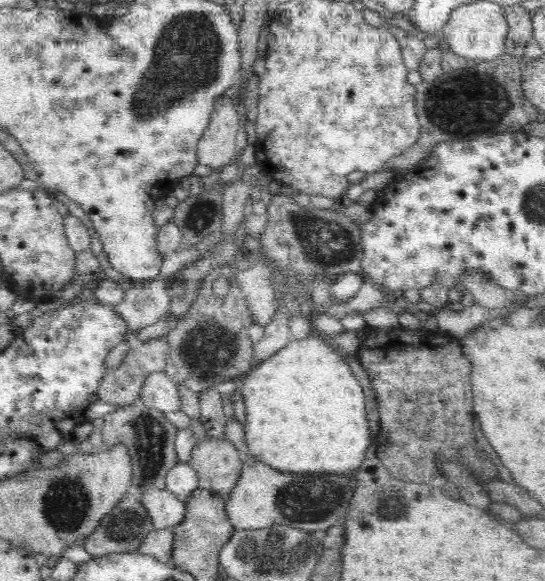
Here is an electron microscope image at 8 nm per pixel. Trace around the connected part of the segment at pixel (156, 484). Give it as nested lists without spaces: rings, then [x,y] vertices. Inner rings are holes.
[[[137,400],[136,403],[121,406],[120,411],[106,414],[103,420],[103,447],[110,449],[121,443],[128,448],[133,465],[132,490],[137,494],[148,489],[166,488],[166,475],[178,463],[174,447],[178,428],[168,421],[166,413],[156,408],[148,408],[142,401]]]

